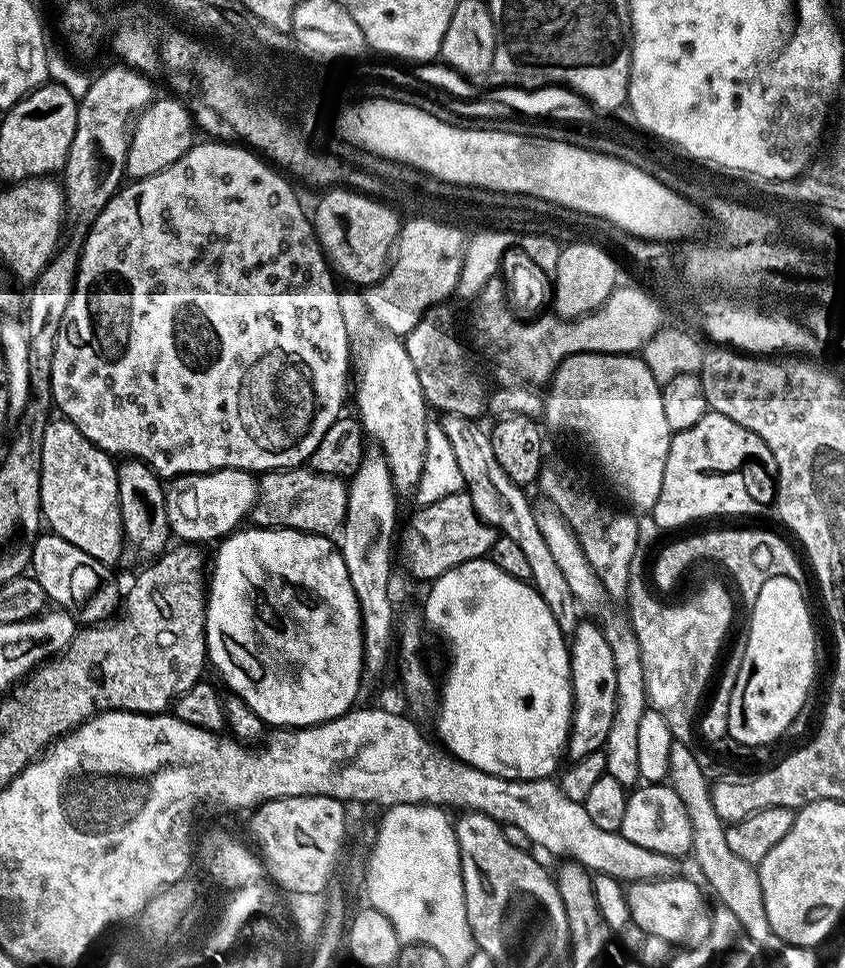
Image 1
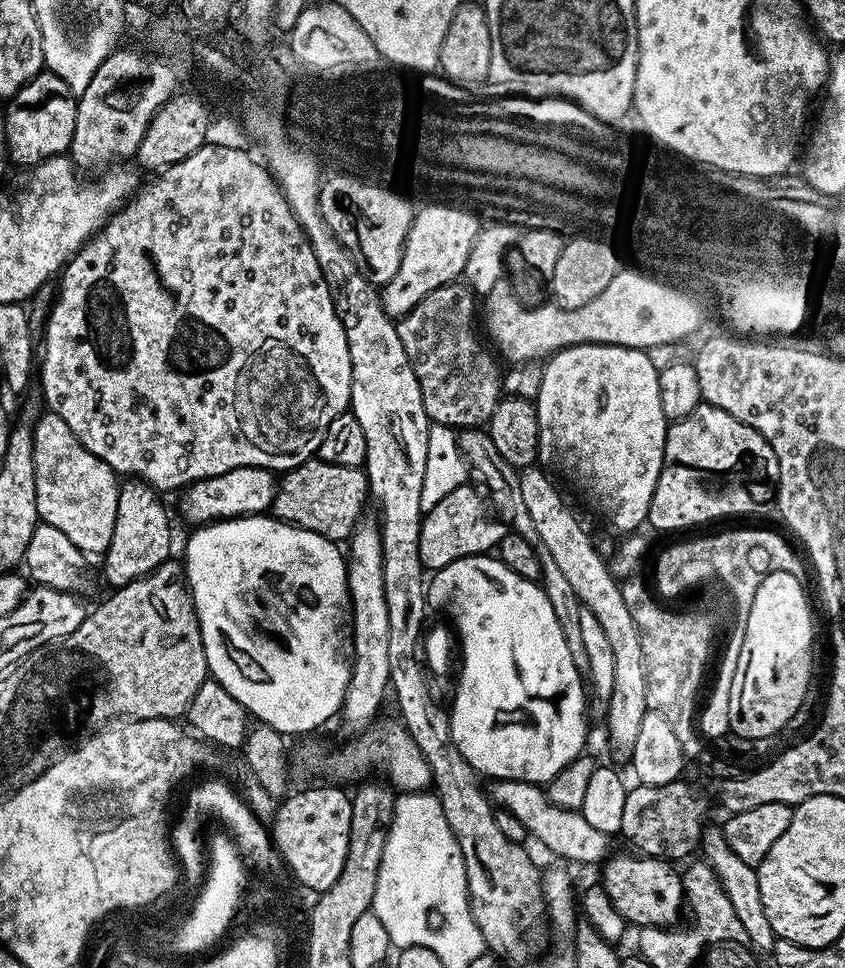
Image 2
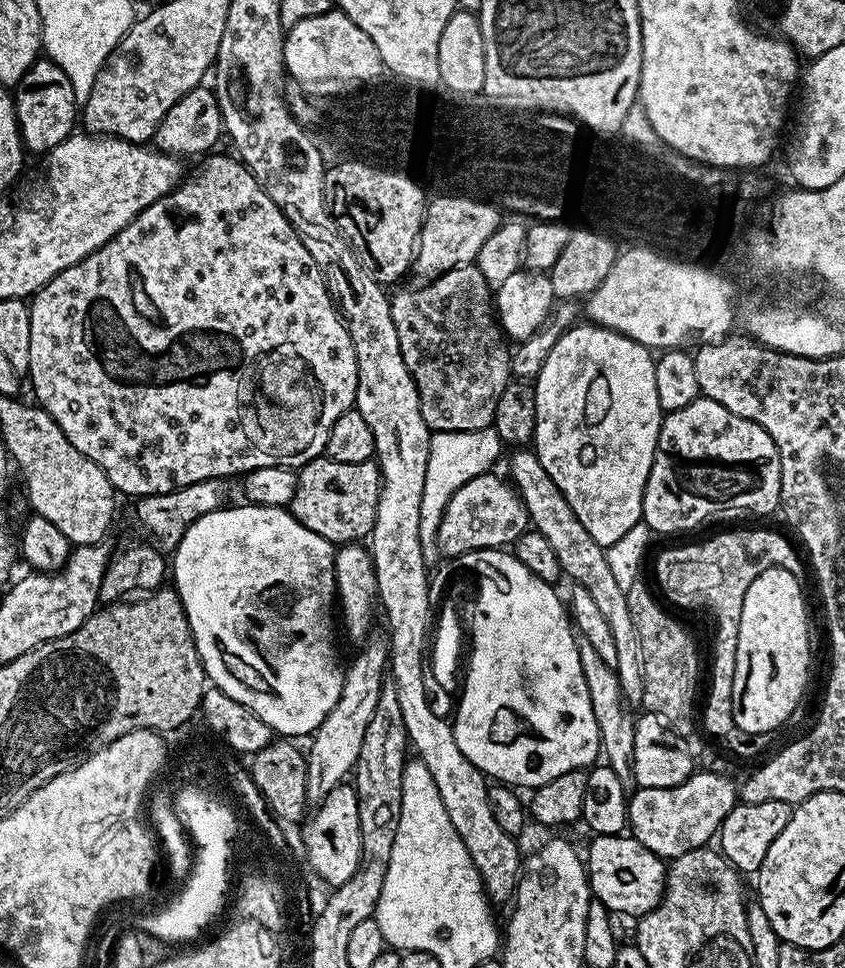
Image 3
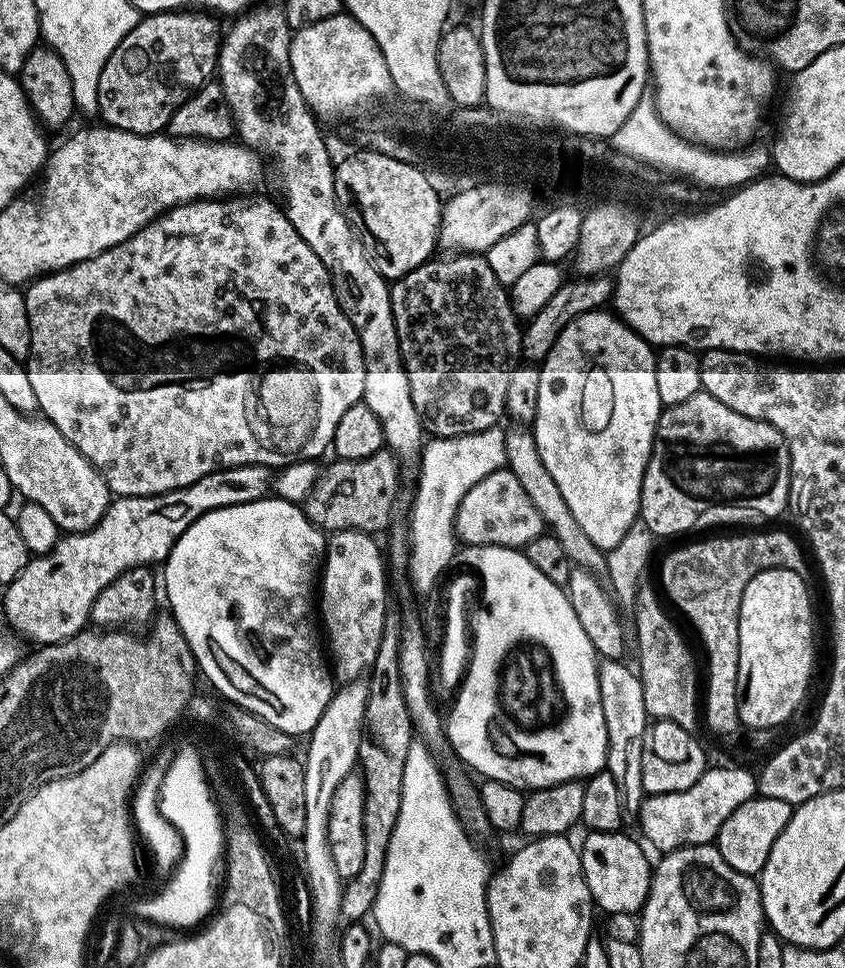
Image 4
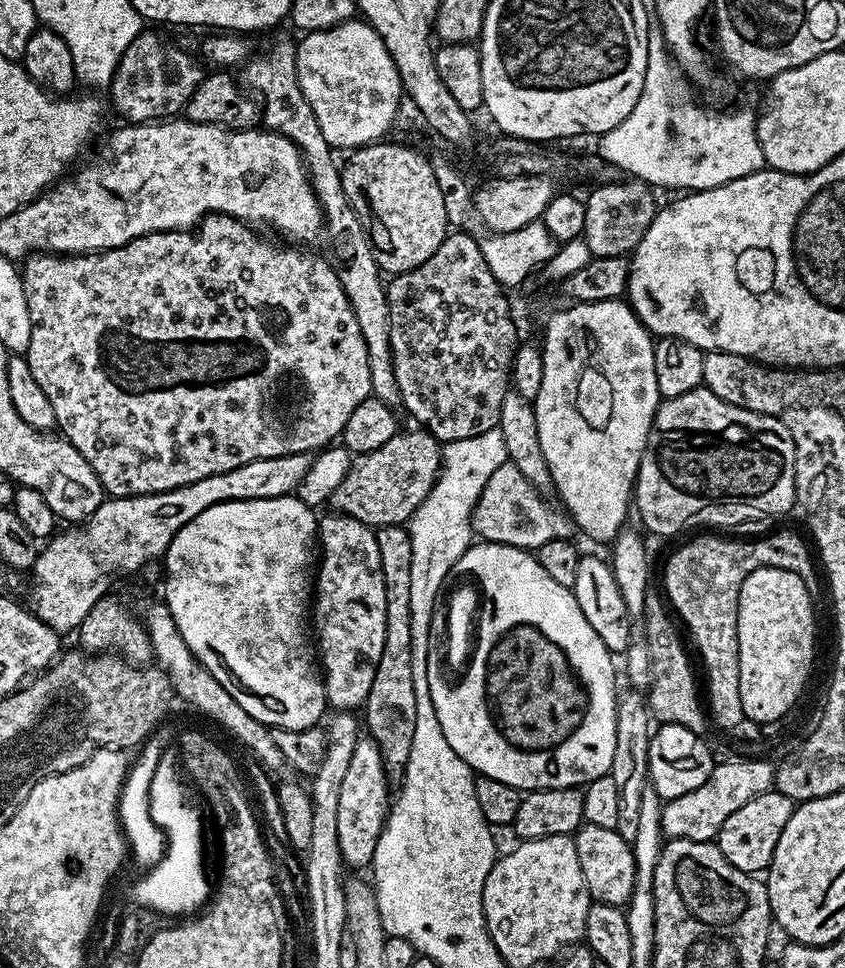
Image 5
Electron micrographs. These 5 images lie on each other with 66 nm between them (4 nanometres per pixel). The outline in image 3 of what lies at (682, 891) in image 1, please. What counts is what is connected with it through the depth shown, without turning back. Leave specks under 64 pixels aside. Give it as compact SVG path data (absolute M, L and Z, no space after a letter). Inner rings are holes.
M631 834L596 836L593 841L588 856L586 852L588 887L593 897L600 900L610 913L621 912L631 918L639 918L657 908L664 897L665 861L646 850L646 846Z

